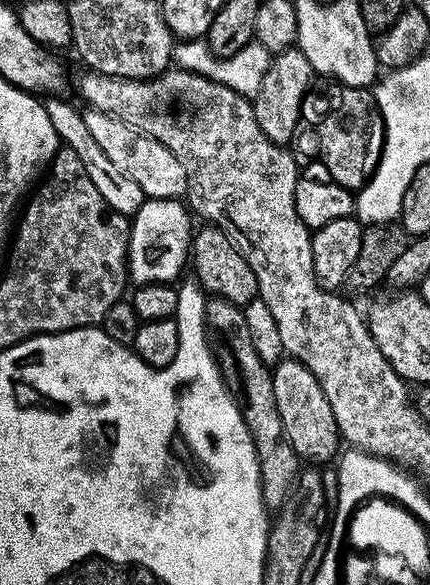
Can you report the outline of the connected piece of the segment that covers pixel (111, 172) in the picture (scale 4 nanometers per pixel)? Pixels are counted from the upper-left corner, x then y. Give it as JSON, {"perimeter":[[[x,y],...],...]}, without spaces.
{"perimeter":[[[50,95],[44,101],[46,114],[58,133],[59,142],[65,148],[76,151],[80,163],[84,163],[84,171],[88,179],[92,179],[92,183],[96,183],[96,191],[104,195],[104,203],[108,203],[108,207],[112,207],[112,211],[116,211],[120,216],[127,219],[133,218],[134,214],[140,211],[144,200],[140,183],[128,179],[128,175],[124,175],[124,171],[120,171],[120,167],[116,167],[116,163],[112,163],[112,159],[104,155],[104,151],[100,151],[100,143],[92,139],[92,131],[88,131],[85,116],[81,112],[77,113],[68,102],[61,101],[62,99],[61,96]]]}

